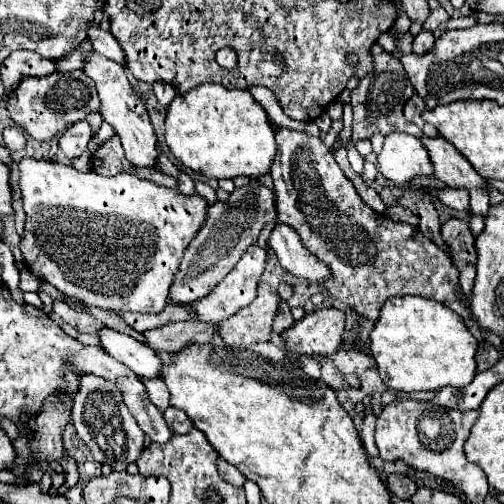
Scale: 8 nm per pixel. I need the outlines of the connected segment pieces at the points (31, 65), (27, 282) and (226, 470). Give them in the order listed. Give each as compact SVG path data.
M19 50L15 54L11 54L1 70L1 78L3 78L3 86L5 86L5 94L9 94L11 90L15 90L15 86L19 86L19 82L23 78L41 78L47 76L55 70L55 62L41 58L41 54L35 52L27 52L27 50Z
M24 269L26 271L20 272L20 289L24 292L37 292L41 280L35 277L28 269Z
M217 458L217 470L219 470L219 476L221 476L225 482L229 482L229 484L233 484L233 486L243 486L245 476L243 476L235 466L231 466L229 462L225 462L223 458Z

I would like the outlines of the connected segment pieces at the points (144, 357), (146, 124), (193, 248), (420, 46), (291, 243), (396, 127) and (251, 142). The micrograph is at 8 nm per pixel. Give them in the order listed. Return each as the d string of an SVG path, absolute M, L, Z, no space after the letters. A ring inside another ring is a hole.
M103 328L99 332L99 338L105 352L117 358L119 362L123 362L127 368L131 368L139 378L143 380L161 378L159 368L163 368L163 362L155 354L155 350L151 350L145 342L113 332L109 328Z
M93 54L87 64L83 66L83 72L95 80L97 90L99 90L99 98L101 98L101 116L105 122L109 122L115 130L117 136L121 138L121 144L125 148L125 156L129 162L133 162L135 166L147 166L153 168L155 166L155 132L153 132L153 124L147 116L147 110L143 108L141 100L133 94L131 84L125 78L123 66L109 62L107 58L103 58L101 54Z
M251 178L247 186L241 186L235 192L231 192L229 200L217 200L215 204L211 204L207 214L209 216L205 226L199 230L199 234L193 238L193 242L183 254L179 272L175 274L169 290L169 304L183 306L211 294L211 290L225 278L225 274L233 270L241 254L257 242L265 224L277 220L275 192L273 188L261 184L259 178Z
M421 30L417 36L415 36L415 42L413 42L413 52L415 54L425 54L427 50L431 50L431 46L435 44L435 36L427 30Z
M277 224L271 230L271 236L267 238L267 246L275 250L279 264L295 276L307 278L309 282L323 282L331 274L327 266L323 266L317 258L311 258L311 254L307 254L291 226Z
M379 44L373 46L375 70L369 72L355 90L351 90L351 106L353 106L353 142L361 138L371 138L373 134L391 134L391 132L407 132L413 136L421 136L421 128L407 122L403 116L405 102L413 96L413 86L403 70L403 64L393 58L393 54L385 52Z
M203 84L187 94L179 94L167 108L165 142L169 150L183 166L207 178L267 174L277 152L273 136L267 112L247 90L229 90L219 84Z

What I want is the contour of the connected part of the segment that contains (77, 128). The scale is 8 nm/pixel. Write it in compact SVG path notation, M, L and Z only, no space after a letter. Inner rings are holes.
M83 120L77 122L75 126L69 126L59 136L59 150L63 150L67 158L77 158L87 150L89 140L91 140L91 126L87 124L87 120Z

